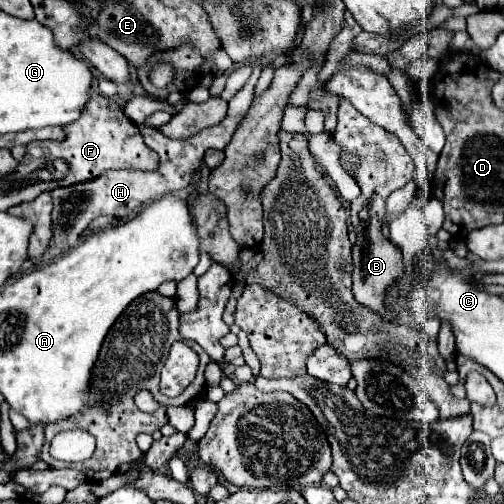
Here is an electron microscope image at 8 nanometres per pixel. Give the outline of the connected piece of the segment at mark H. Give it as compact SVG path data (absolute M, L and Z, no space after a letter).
M261 58L255 62L253 74L249 78L249 82L235 94L233 100L229 100L229 112L225 116L225 120L221 120L217 126L209 126L205 130L201 130L199 134L187 138L187 140L171 140L167 136L163 136L159 130L155 128L141 128L141 134L145 136L145 144L155 150L161 158L161 166L155 172L139 172L139 170L119 170L119 172L109 172L103 174L101 178L95 178L93 182L83 182L77 186L67 186L67 188L57 188L51 192L53 196L53 242L49 244L49 250L45 254L45 262L53 260L55 256L59 256L65 250L71 250L77 242L79 236L83 234L83 230L89 226L89 222L101 214L121 214L121 218L127 218L131 212L135 212L141 204L151 202L155 198L161 198L169 192L179 192L183 188L187 188L195 176L195 172L199 170L199 164L203 160L203 154L207 148L219 148L223 150L229 142L229 138L233 136L233 132L237 130L239 122L247 116L247 110L255 98L255 84L257 78L263 70L263 62Z

